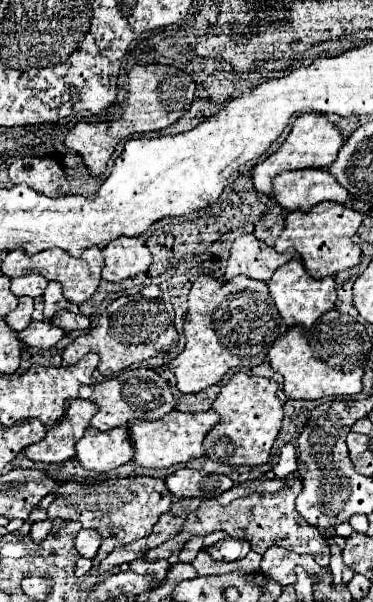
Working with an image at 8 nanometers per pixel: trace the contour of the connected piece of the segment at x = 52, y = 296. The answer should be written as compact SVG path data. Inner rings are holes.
M49 281L45 293L43 293L43 299L45 299L45 319L51 319L57 311L61 309L67 309L67 299L63 297L61 293L61 285L57 281Z

